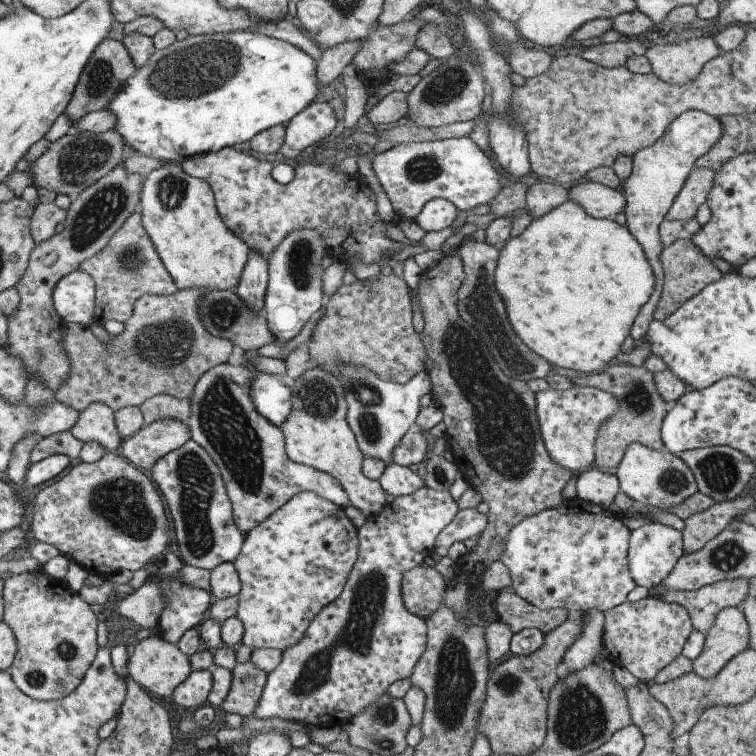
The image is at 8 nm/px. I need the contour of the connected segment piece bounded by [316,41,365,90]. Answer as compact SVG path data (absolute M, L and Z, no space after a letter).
M351 41L341 43L325 49L320 59L316 62L316 87L323 90L323 86L339 76L341 70L350 62L353 54L364 41Z

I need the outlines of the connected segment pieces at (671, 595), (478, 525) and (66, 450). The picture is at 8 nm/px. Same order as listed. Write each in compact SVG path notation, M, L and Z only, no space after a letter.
M727 579L689 592L673 592L667 589L660 594L659 599L684 608L690 618L692 628L705 634L721 609L738 607L747 593L747 580Z
M475 509L458 510L453 520L435 537L433 552L443 558L453 542L481 534L487 523L486 516Z
M61 431L46 437L41 437L29 452L29 464L33 464L51 455L65 455L77 458L83 443L79 442L69 431Z

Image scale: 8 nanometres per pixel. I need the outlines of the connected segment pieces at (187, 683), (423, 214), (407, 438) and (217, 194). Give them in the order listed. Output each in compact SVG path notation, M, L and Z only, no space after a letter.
M211 670L191 671L171 694L175 704L183 708L197 708L207 704L206 698L212 685Z
M431 199L421 207L414 222L426 233L440 231L449 228L457 213L458 210L449 201Z
M409 428L401 436L400 441L391 450L391 463L401 465L402 467L419 464L425 458L428 452L429 443L423 438L423 435L417 431L417 428Z
M225 147L221 150L218 150L217 152L209 151L208 153L200 153L199 155L195 155L192 157L185 157L179 162L180 167L183 169L183 172L185 174L188 174L189 176L192 176L196 179L201 179L203 180L203 182L206 182L209 185L209 188L212 190L214 196L216 209L218 210L218 214L221 217L221 222L225 223L225 226L228 227L231 234L236 235L238 239L241 239L245 243L245 246L248 248L249 251L256 251L265 262L269 260L270 254L280 243L280 240L283 240L283 238L285 238L285 236L287 236L290 232L297 231L299 229L310 229L311 231L315 231L324 244L324 247L327 249L328 256L341 260L341 262L345 264L346 267L344 268L344 270L347 270L347 272L352 272L351 264L353 264L355 260L358 260L359 262L367 265L371 263L377 263L384 253L395 255L397 254L397 252L401 252L405 245L401 242L390 240L389 238L387 238L387 236L384 235L385 226L383 224L385 222L377 216L375 209L375 195L373 195L373 191L371 191L371 188L368 187L366 184L360 183L354 176L347 175L339 170L336 170L335 168L332 168L332 163L336 163L334 161L334 158L323 159L321 162L315 162L313 160L300 161L299 164L296 163L295 167L292 167L293 178L291 178L291 180L286 184L281 184L277 183L270 174L271 168L273 167L274 163L270 163L268 161L265 161L264 158L259 158L257 156L254 156L253 154L249 154L249 152L239 152L232 147Z

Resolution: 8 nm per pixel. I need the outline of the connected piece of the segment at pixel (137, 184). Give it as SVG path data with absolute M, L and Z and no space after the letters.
M123 162L115 165L105 176L98 178L93 184L90 184L71 199L66 215L63 217L63 229L51 238L35 244L31 249L25 272L14 285L18 292L18 307L7 317L8 339L5 346L12 355L15 355L24 364L27 380L29 375L35 372L35 374L41 376L47 386L51 387L53 392L56 391L58 386L67 381L69 361L61 348L64 322L52 305L51 293L53 287L63 275L77 270L83 260L99 252L108 243L114 232L117 232L117 229L125 222L125 219L130 214L137 212L144 178L137 173L127 172Z

